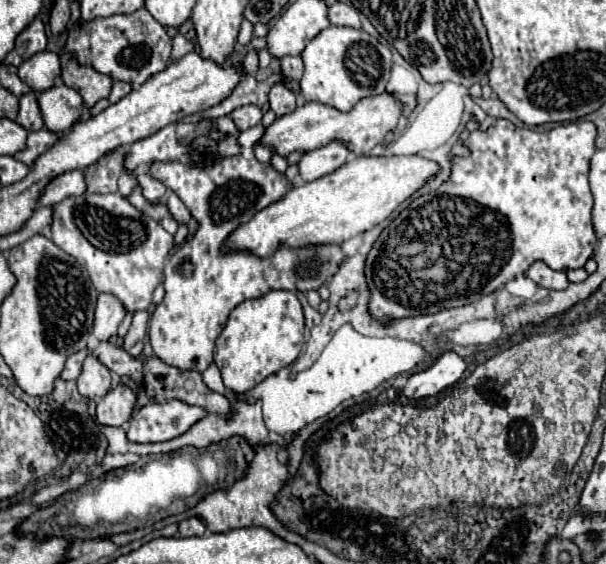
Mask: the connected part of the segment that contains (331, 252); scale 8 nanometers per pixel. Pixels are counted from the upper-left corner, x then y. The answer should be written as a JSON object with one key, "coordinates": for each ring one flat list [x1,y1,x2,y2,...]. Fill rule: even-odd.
{"coordinates":[[201,153,199,165,183,165,181,161,155,161,149,167,149,175,161,181,165,187,177,193,177,197,185,203,191,217,199,223,195,243,185,243,175,255,167,261,163,271,163,285,165,297,157,305,151,321,149,321,149,339,153,345,155,355,173,365,173,367,189,367,195,371,205,371,213,361,213,343,229,317,229,311,243,303,245,299,255,299,265,295,273,289,287,289,287,291,315,291,321,285,327,285,329,279,339,271,345,261,345,253,341,245,305,245,293,249,281,243,271,257,257,257,251,251,231,251,227,249,229,235,253,219,255,213,263,211,271,203,281,201,287,191,293,187,293,181,287,179,285,173,273,169,271,163,261,163,257,159,245,159,243,155,233,157,213,157,209,153]]}

